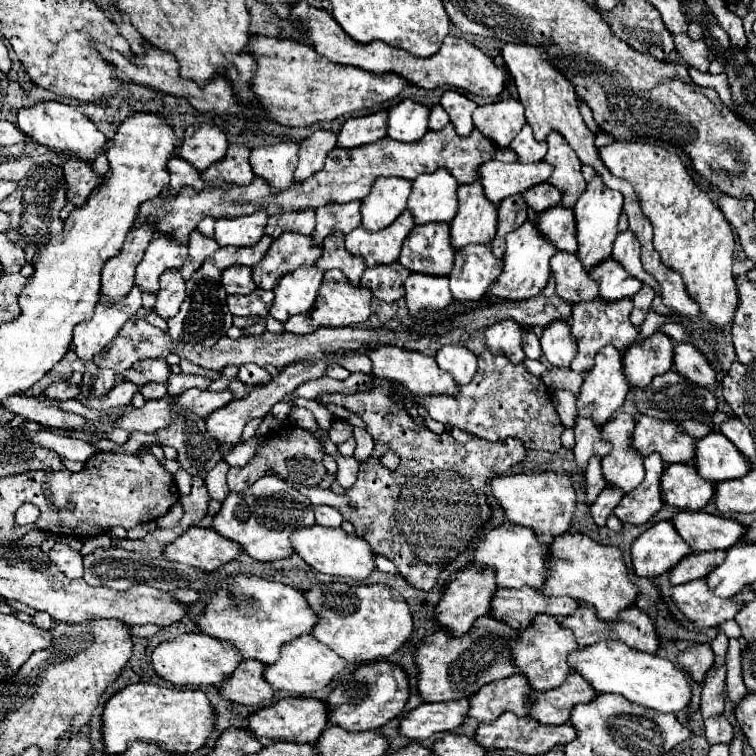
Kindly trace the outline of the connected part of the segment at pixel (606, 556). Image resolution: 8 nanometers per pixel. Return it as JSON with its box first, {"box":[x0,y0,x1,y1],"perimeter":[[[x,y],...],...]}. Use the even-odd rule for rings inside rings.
{"box":[540,532,636,620],"perimeter":[[[564,532],[554,536],[548,552],[548,574],[540,588],[544,596],[570,596],[596,608],[600,620],[614,620],[622,608],[636,602],[636,586],[630,582],[622,550],[616,546],[600,546],[580,532]]]}

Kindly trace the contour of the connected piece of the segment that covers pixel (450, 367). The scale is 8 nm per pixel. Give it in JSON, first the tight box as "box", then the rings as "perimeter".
{"box":[436,346,476,386],"perimeter":[[[444,346],[438,352],[436,362],[454,378],[458,386],[470,384],[476,374],[476,356],[464,346]]]}

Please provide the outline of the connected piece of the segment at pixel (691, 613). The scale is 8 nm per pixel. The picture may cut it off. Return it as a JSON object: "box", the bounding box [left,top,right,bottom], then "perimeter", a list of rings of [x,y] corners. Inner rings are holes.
{"box":[670,580,742,628],"perimeter":[[[704,580],[674,586],[670,598],[696,628],[716,628],[722,622],[732,620],[734,614],[742,608],[742,604],[714,596],[706,588]]]}

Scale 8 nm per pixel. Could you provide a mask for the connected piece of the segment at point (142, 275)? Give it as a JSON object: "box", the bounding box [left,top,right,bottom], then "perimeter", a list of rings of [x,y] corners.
{"box":[136,236,186,294],"perimeter":[[[154,236],[150,242],[150,248],[146,250],[146,256],[142,264],[136,268],[136,286],[142,292],[156,294],[158,292],[158,278],[172,268],[180,268],[186,262],[186,246],[174,244],[170,236]]]}

